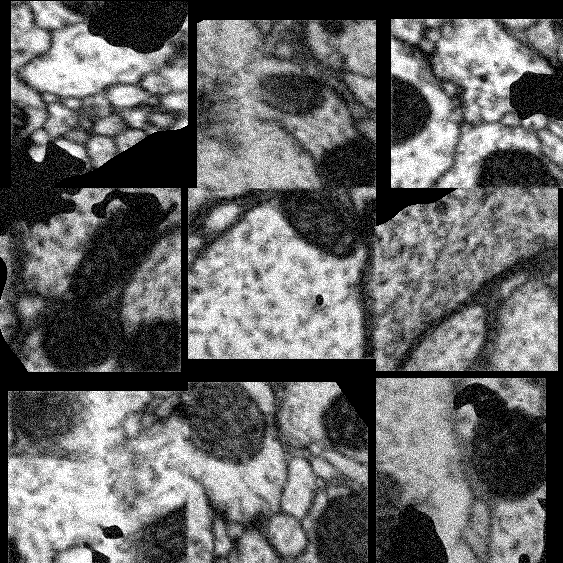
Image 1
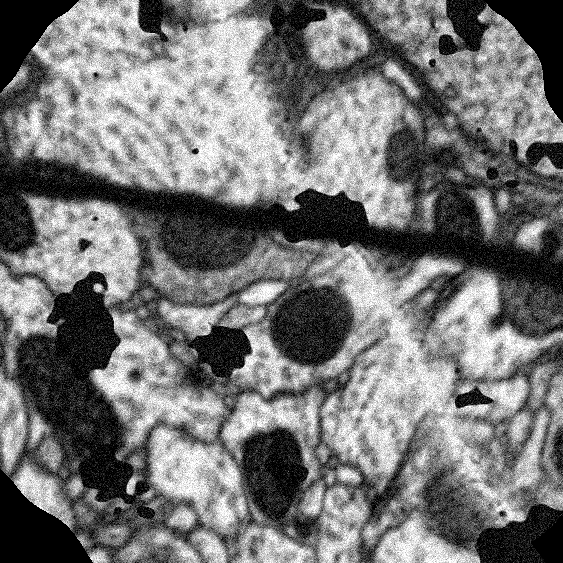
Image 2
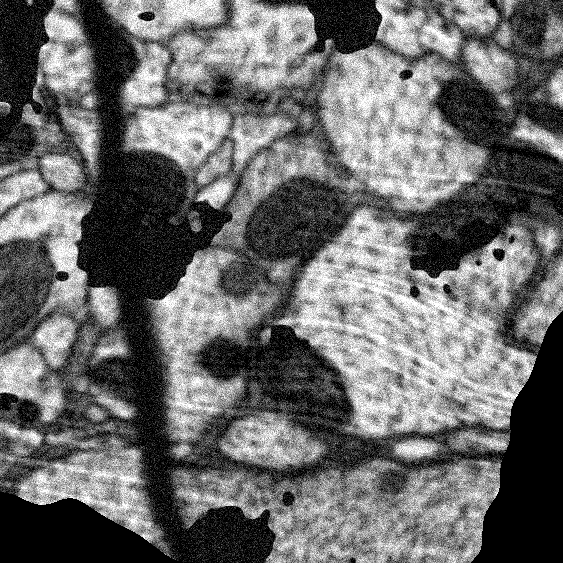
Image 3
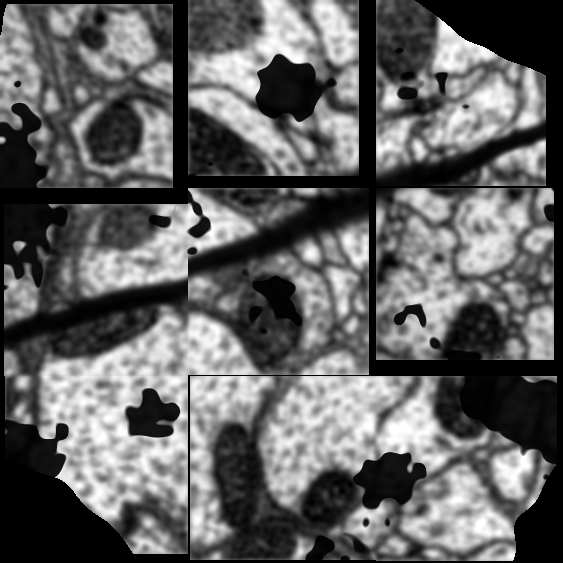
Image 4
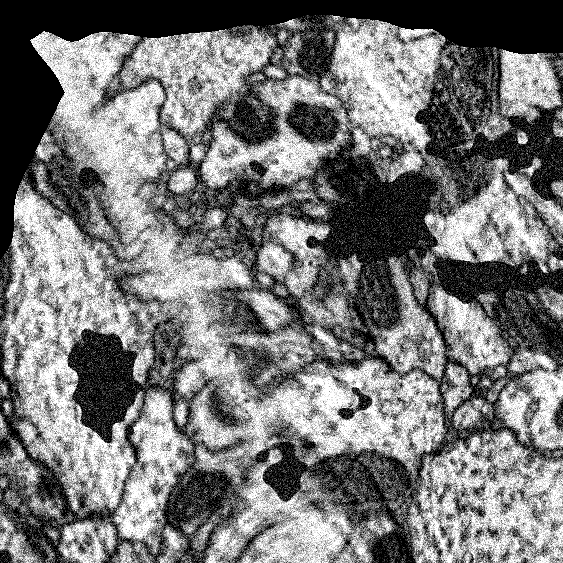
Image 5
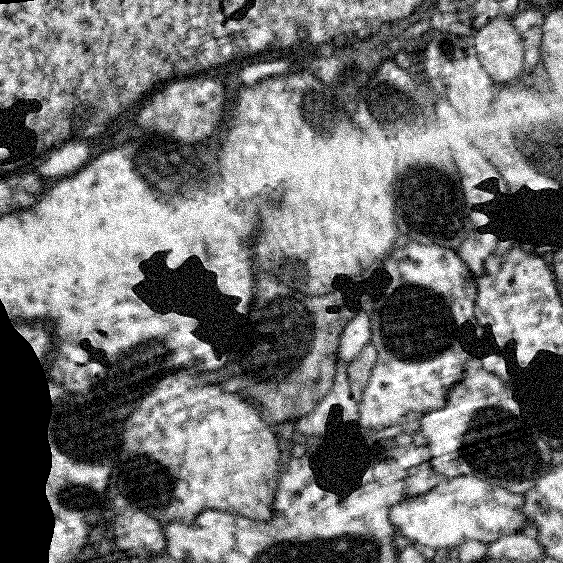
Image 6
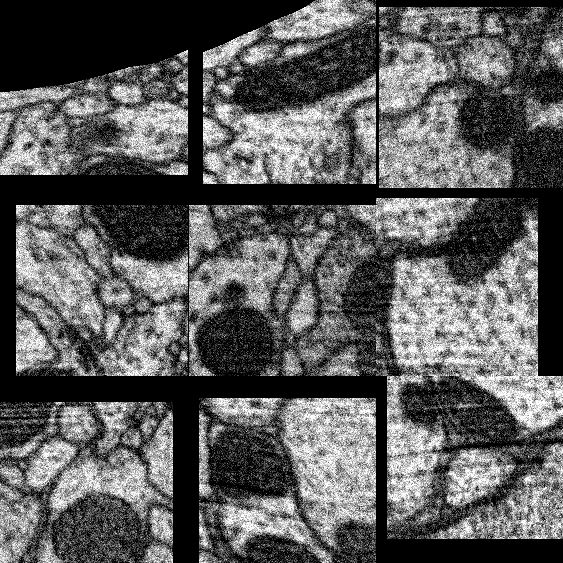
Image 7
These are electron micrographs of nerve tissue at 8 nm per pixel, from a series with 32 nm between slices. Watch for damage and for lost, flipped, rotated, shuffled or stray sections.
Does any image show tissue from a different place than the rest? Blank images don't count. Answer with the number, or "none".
5

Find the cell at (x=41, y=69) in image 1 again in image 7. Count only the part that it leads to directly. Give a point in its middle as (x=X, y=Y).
(x=149, y=132)

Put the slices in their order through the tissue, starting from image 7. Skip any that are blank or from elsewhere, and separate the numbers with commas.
7, 4, 1, 3, 6, 2

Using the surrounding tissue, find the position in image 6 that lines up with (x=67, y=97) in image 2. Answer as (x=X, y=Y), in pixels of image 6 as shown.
(x=78, y=316)

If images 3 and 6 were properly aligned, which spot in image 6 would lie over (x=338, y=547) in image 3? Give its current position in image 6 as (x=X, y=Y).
(x=101, y=39)

